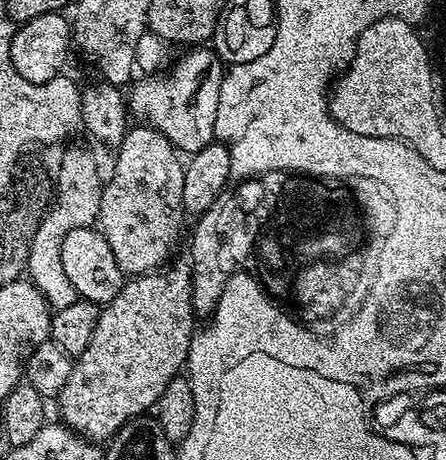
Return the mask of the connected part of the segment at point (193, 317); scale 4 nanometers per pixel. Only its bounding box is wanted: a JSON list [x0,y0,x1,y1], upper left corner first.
[58,258,198,441]

